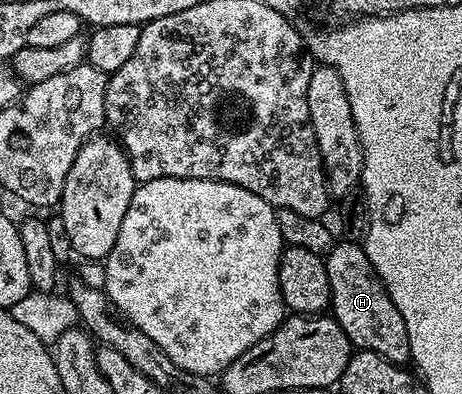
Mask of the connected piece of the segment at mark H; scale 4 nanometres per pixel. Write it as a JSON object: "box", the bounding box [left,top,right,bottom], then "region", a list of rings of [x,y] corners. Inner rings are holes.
{"box":[325,239,411,366],"region":[[[339,239],[325,254],[329,287],[331,288],[330,316],[345,331],[356,350],[364,349],[370,353],[381,355],[395,365],[406,366],[411,361],[409,347],[409,330],[405,327],[405,319],[401,319],[401,311],[389,299],[387,288],[375,274],[373,263],[369,263],[369,255],[358,241]]]}

